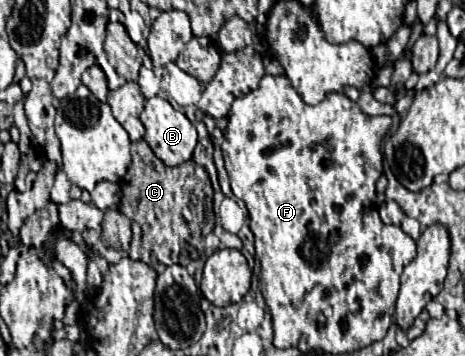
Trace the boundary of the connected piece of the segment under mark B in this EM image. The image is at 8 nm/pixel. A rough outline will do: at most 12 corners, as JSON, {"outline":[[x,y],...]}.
{"outline":[[160,96],[146,100],[144,140],[166,164],[192,158],[192,122]]}

